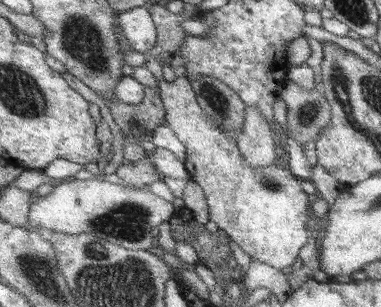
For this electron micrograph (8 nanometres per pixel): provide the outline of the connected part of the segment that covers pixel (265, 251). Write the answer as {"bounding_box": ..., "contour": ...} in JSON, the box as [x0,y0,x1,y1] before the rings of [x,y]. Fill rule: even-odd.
{"bounding_box":[125,48,312,271],"contour":[[[133,48],[125,52],[125,64],[131,67],[146,66],[156,77],[166,108],[167,124],[187,148],[186,167],[190,176],[199,183],[199,186],[202,186],[207,196],[211,221],[249,255],[253,262],[259,260],[281,271],[287,271],[289,266],[293,266],[293,263],[300,259],[300,253],[312,239],[311,233],[307,230],[309,217],[311,218],[312,214],[312,203],[309,201],[309,194],[301,188],[301,178],[287,168],[285,160],[279,160],[267,167],[253,167],[253,165],[249,167],[249,161],[241,153],[237,137],[223,133],[223,130],[205,113],[200,103],[194,98],[196,92],[185,74],[175,82],[169,82],[164,77],[162,62],[159,58],[149,58],[146,53]]]}

